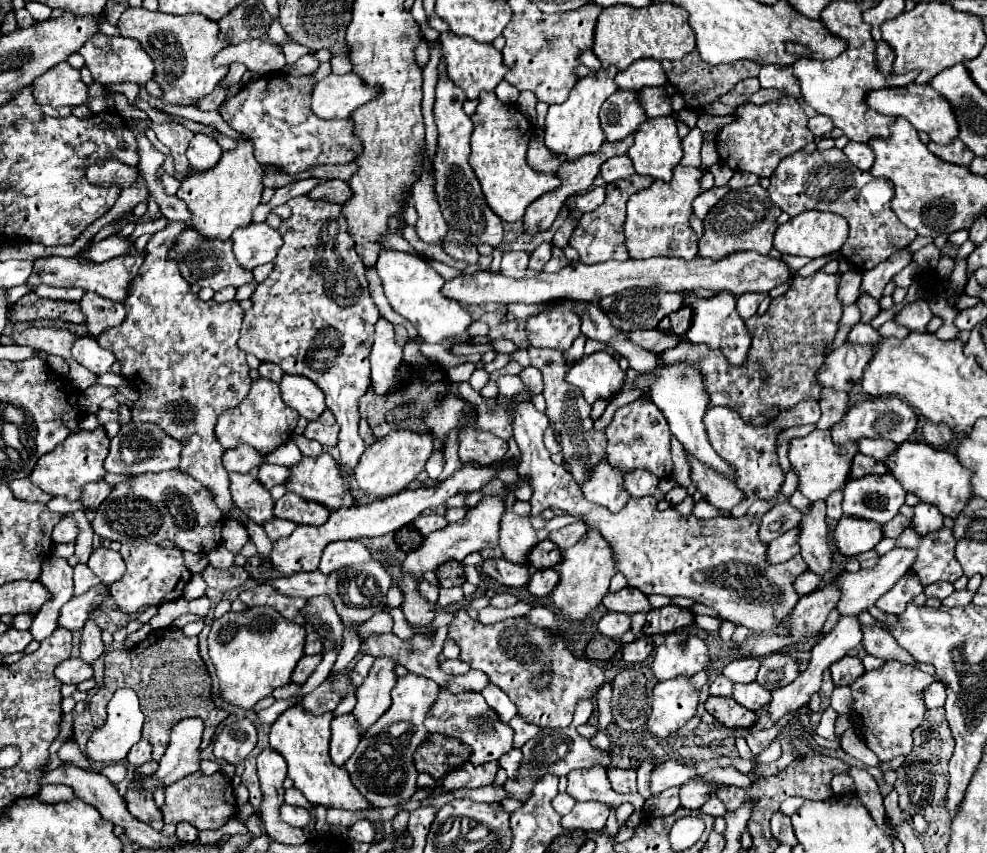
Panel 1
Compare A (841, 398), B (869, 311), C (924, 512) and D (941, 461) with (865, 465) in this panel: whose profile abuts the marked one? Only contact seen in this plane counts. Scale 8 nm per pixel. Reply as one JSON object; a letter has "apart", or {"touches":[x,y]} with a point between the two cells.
{"A":"apart","B":"apart","C":"apart","D":{"touches":[887,467]}}

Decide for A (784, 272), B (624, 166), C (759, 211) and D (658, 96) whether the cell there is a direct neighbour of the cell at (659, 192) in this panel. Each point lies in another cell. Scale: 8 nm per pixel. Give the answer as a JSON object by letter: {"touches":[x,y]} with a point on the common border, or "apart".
{"A":{"touches":[663,256]},"B":"apart","C":{"touches":[697,246]},"D":"apart"}

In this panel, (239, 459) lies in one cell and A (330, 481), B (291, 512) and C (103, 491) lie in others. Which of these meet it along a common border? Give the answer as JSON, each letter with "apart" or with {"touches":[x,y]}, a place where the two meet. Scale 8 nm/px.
{"A":"apart","B":"apart","C":"apart"}

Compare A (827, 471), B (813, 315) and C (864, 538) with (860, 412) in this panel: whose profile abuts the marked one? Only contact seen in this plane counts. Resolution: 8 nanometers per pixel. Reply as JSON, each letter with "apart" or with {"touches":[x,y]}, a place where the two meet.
{"A":{"touches":[833,440]},"B":"apart","C":"apart"}

